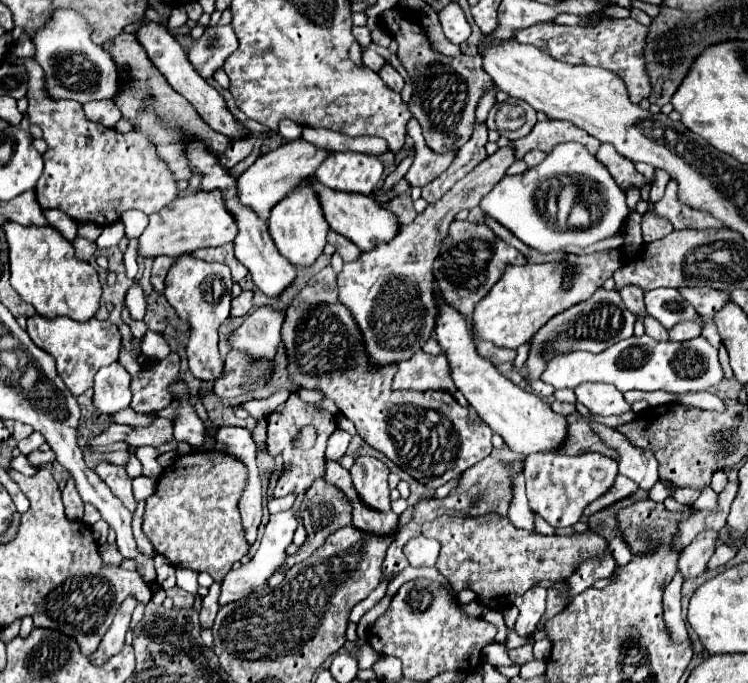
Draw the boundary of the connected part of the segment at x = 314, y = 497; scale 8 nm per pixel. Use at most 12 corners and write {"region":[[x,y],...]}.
{"region":[[316,479],[302,499],[308,537],[288,567],[302,563],[346,525],[352,507],[340,489]]}

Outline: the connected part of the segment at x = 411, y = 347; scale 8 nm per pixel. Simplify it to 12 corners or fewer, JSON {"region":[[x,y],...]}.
{"region":[[500,147],[396,239],[344,263],[340,301],[374,363],[430,339],[432,263],[458,211],[506,175]]}

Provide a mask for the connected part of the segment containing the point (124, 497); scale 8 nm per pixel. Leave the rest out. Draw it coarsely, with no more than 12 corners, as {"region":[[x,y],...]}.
{"region":[[102,459],[96,473],[130,511],[136,509],[124,467]]}

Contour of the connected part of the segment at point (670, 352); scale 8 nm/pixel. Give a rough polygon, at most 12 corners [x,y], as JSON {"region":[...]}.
{"region":[[704,337],[618,341],[554,357],[554,389],[706,391],[722,381]]}

